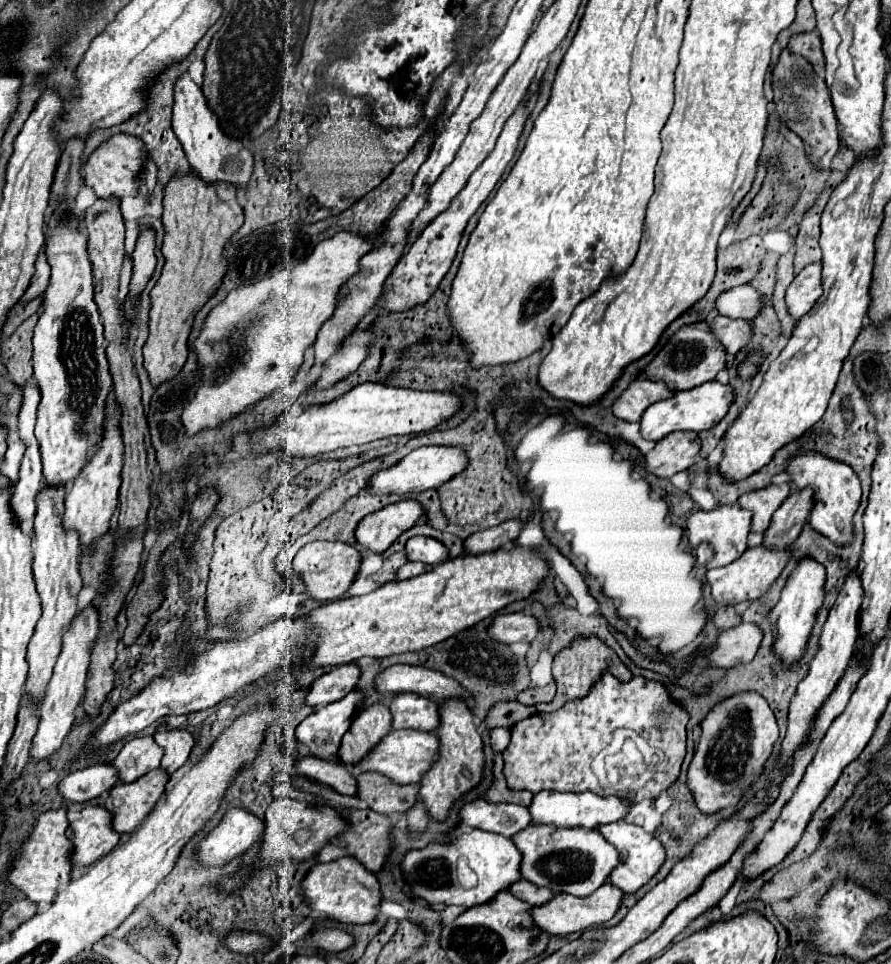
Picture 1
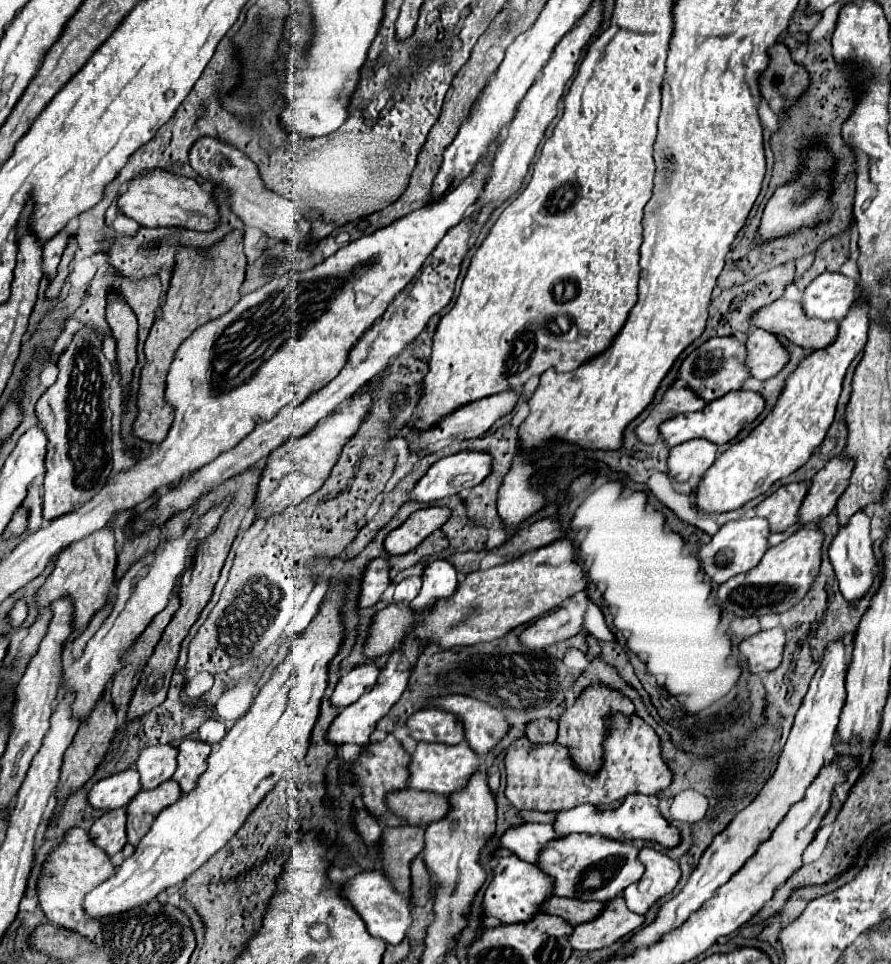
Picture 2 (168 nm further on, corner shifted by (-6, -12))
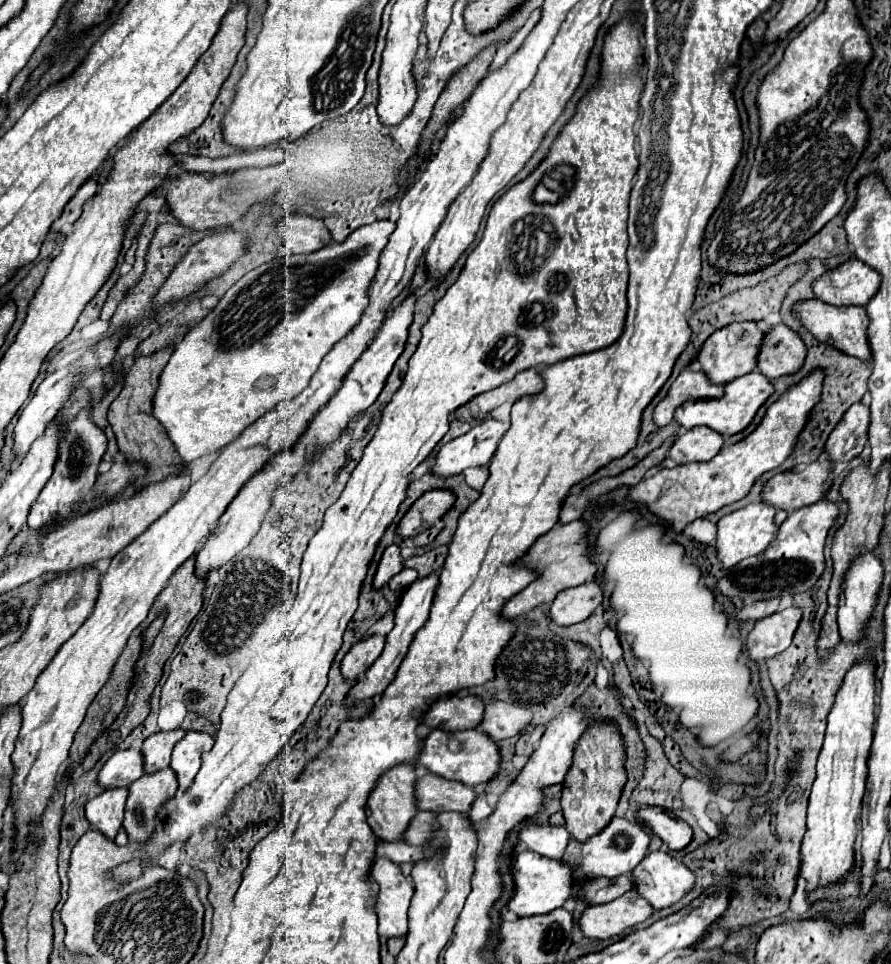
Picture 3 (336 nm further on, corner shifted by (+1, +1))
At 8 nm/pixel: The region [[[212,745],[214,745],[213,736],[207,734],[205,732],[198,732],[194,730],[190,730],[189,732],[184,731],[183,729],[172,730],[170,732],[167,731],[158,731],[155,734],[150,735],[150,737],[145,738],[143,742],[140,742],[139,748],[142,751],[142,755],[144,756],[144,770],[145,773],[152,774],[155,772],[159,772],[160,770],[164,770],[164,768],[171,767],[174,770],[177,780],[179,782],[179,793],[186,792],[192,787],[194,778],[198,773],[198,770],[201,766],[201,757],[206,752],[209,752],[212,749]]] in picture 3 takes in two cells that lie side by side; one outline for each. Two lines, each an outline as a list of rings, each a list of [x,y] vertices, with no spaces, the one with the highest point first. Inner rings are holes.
[[[183,729],[158,731],[150,737],[140,742],[139,748],[144,756],[145,773],[152,774],[169,768],[171,764],[171,754],[176,743],[187,734]]]
[[[190,730],[176,743],[171,754],[170,767],[179,782],[179,793],[192,787],[201,766],[201,757],[214,745],[213,736],[205,732]]]

